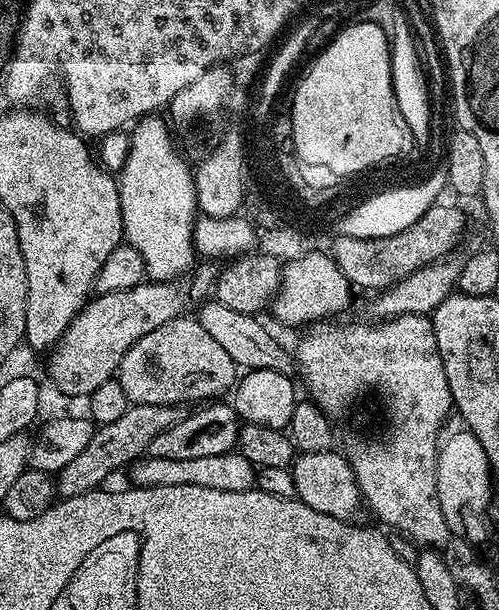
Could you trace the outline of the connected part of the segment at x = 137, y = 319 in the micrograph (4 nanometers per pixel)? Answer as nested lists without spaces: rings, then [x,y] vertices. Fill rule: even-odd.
[[[205,261],[202,264],[202,267],[194,266],[188,278],[180,277],[172,282],[143,281],[131,289],[94,294],[84,309],[73,318],[73,323],[61,340],[51,348],[48,356],[50,377],[67,394],[81,397],[87,397],[99,389],[103,381],[114,378],[127,349],[131,349],[139,337],[147,337],[147,333],[159,329],[159,325],[167,325],[167,321],[182,318],[189,302],[197,305],[210,298],[217,286],[219,271],[212,262]]]

